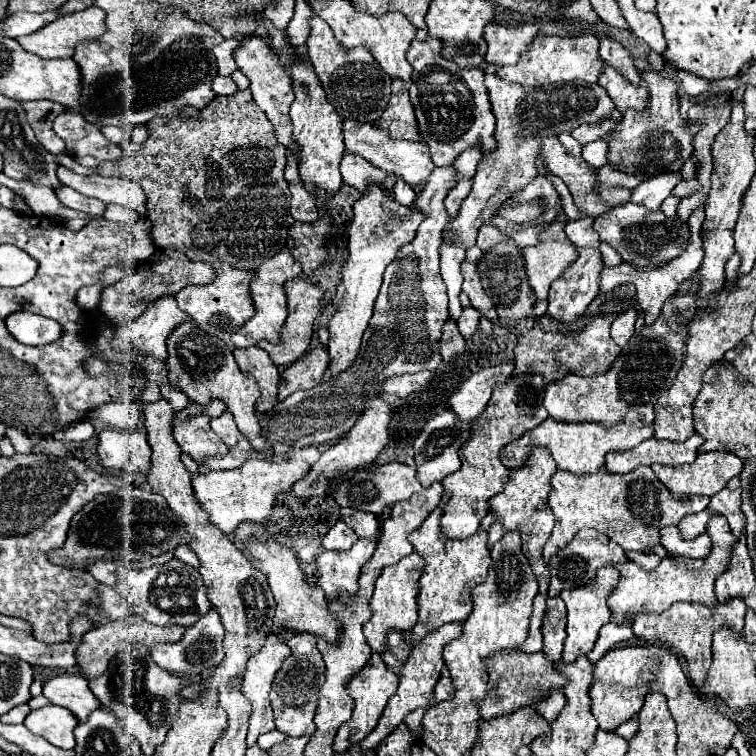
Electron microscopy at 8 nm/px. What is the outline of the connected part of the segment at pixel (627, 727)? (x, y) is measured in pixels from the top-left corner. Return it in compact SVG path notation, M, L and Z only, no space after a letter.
M634 717L634 719L630 719L630 721L626 721L626 723L622 723L614 733L618 733L618 735L622 735L624 739L632 739L636 733L638 733L638 719Z

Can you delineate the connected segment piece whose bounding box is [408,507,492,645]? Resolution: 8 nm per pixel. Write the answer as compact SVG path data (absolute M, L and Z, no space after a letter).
M442 507L434 509L426 521L408 535L408 541L414 545L414 551L426 561L420 575L420 593L418 593L418 623L412 629L412 643L418 645L422 639L446 623L464 623L472 613L472 589L486 579L490 565L490 551L486 547L486 531L474 533L470 539L446 539L440 531Z

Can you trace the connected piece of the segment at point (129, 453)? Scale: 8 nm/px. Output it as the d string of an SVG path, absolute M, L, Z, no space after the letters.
M104 429L98 435L98 455L108 471L142 473L150 469L150 445L144 431Z

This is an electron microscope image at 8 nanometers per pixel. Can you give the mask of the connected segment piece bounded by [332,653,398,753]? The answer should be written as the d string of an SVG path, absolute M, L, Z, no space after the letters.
M372 653L370 663L364 665L358 673L352 675L352 679L346 685L346 689L348 689L348 695L354 699L354 711L352 711L352 717L336 733L336 739L334 739L334 745L332 745L332 749L336 753L348 751L352 745L358 745L368 733L374 731L374 727L376 727L386 703L390 701L390 695L394 695L396 689L398 689L398 677L388 667L384 667L382 657Z

